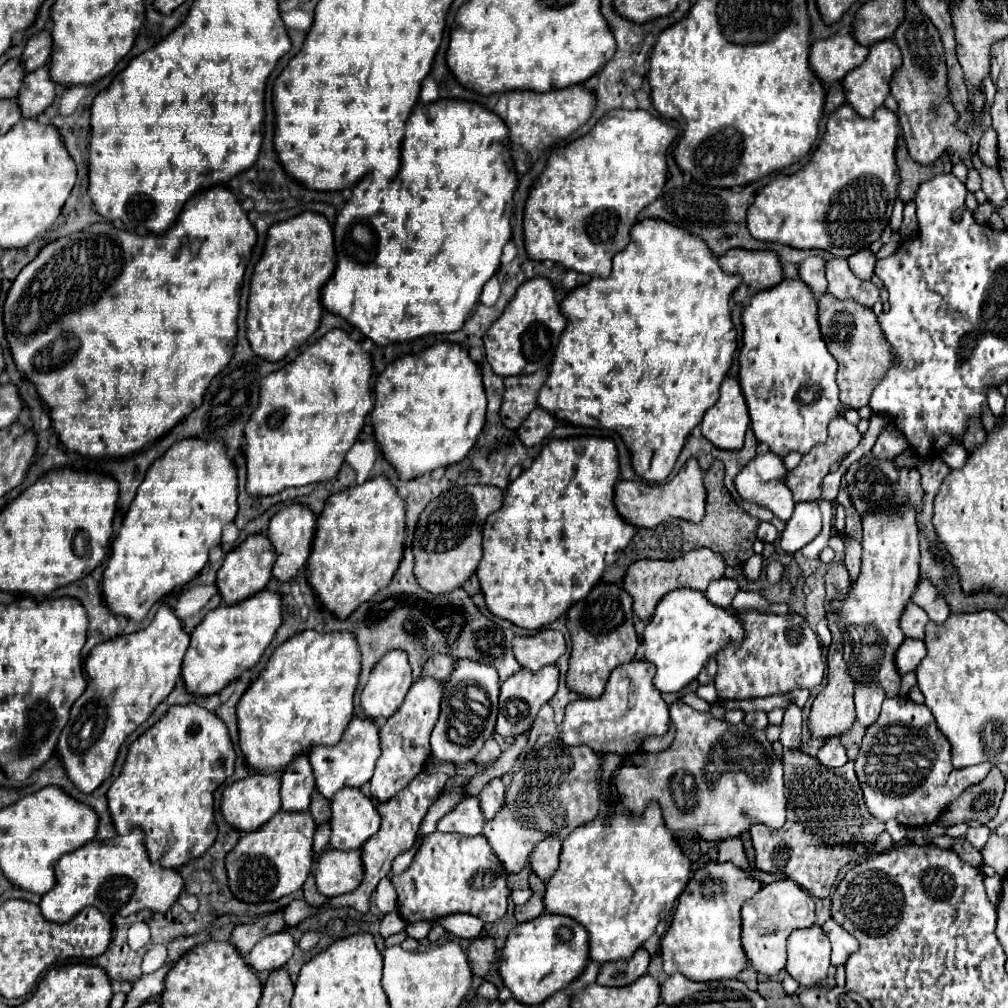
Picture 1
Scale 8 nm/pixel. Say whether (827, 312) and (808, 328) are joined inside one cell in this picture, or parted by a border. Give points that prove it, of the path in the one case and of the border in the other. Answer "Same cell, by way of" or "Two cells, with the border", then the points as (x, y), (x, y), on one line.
Two cells, with the border (817, 298), (817, 318), (820, 333), (828, 351), (837, 361), (836, 381), (841, 401)

